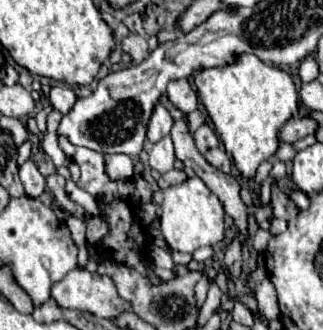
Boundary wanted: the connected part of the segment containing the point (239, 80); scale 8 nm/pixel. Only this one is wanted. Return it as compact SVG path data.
M240 54L232 64L196 72L194 84L216 134L226 152L234 158L236 168L244 178L254 178L258 164L274 156L280 126L298 110L294 80L284 70L264 64L258 56Z

